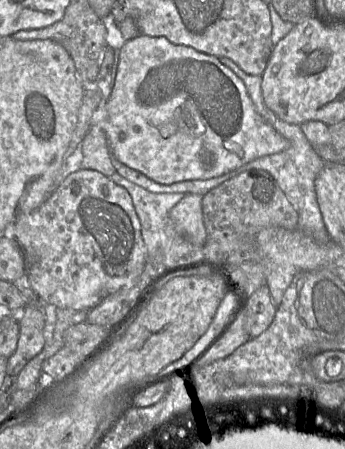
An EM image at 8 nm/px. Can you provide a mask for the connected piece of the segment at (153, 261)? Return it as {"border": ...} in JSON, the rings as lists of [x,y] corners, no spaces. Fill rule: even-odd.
{"border":[[[117,172],[110,179],[117,185],[125,188],[132,198],[133,205],[141,223],[142,238],[147,249],[147,260],[144,271],[150,278],[157,272],[169,268],[210,264],[204,258],[203,247],[195,247],[187,241],[170,219],[170,210],[183,199],[184,194],[153,193],[127,180]]]}

